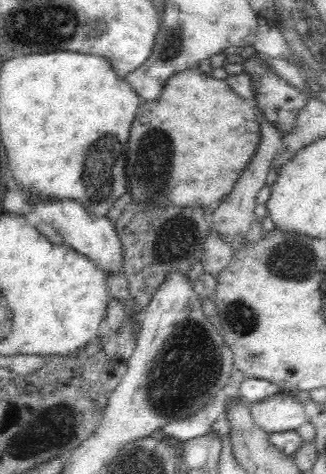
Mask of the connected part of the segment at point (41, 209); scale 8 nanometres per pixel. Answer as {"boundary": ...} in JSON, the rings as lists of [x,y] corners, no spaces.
{"boundary":[[[51,201],[50,203],[41,203],[37,205],[31,212],[28,212],[25,216],[25,221],[29,225],[35,224],[37,220],[44,220],[49,224],[52,224],[63,237],[63,240],[73,250],[79,252],[83,256],[86,256],[95,263],[100,271],[103,271],[103,275],[109,278],[111,275],[123,275],[126,276],[126,252],[118,233],[116,232],[116,222],[108,217],[99,218],[87,213],[87,210],[83,208],[83,205],[75,203],[75,201]]]}

